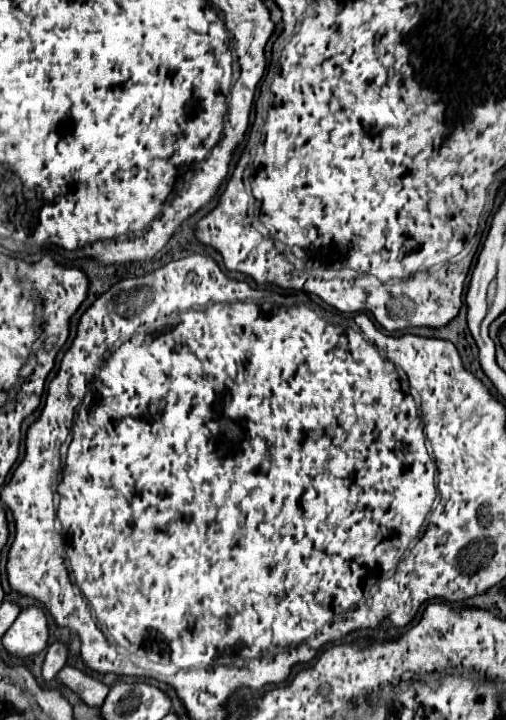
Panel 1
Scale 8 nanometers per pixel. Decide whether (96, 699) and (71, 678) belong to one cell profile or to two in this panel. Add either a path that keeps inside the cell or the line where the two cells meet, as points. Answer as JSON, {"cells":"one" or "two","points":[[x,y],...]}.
{"cells":"one","points":[[89,684]]}

